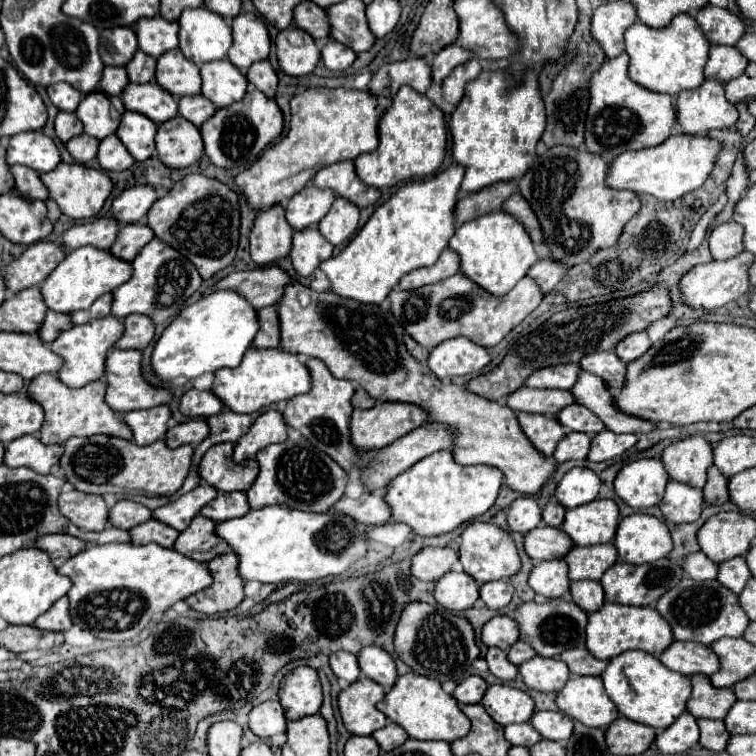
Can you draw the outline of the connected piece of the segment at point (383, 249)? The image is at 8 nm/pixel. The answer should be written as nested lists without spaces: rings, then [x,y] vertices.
[[[453,163],[433,177],[401,185],[395,195],[375,209],[339,255],[319,265],[331,281],[331,291],[361,303],[381,303],[405,273],[433,265],[455,233],[455,207],[463,175],[465,167]]]

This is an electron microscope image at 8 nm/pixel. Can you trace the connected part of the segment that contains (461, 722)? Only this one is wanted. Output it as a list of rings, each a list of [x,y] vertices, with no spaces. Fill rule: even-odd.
[[[415,673],[397,677],[393,689],[385,695],[383,701],[377,703],[377,709],[401,725],[411,739],[443,739],[451,743],[469,733],[469,719],[461,713],[457,701],[441,689],[441,683]]]

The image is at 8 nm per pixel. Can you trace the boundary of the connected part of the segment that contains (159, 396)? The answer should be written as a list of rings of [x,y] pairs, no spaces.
[[[113,349],[107,357],[107,403],[113,411],[117,413],[127,413],[133,409],[149,409],[149,407],[157,407],[161,403],[171,403],[173,393],[171,389],[165,387],[153,387],[143,371],[141,371],[141,351],[139,349]]]

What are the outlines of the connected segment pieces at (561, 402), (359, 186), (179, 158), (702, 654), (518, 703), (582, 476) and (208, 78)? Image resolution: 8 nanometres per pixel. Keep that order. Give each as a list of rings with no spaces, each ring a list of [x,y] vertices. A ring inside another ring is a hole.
[[[521,387],[515,393],[511,393],[505,403],[515,411],[527,411],[527,413],[541,413],[547,417],[555,417],[565,405],[573,405],[575,397],[571,391],[563,389],[531,389]]]
[[[339,161],[335,165],[329,165],[329,167],[321,169],[315,175],[313,183],[317,187],[323,187],[323,189],[333,189],[339,197],[349,199],[357,207],[373,205],[381,197],[379,189],[373,189],[373,187],[361,183],[361,179],[355,173],[355,163],[353,161]]]
[[[179,115],[159,125],[155,143],[159,161],[171,169],[189,167],[203,153],[203,141],[199,129]]]
[[[675,641],[659,655],[659,661],[671,671],[679,671],[687,677],[695,673],[713,675],[719,669],[719,657],[711,651],[711,647],[687,641]]]
[[[491,685],[481,705],[493,717],[493,721],[497,721],[501,727],[509,723],[529,721],[535,709],[535,703],[527,693],[507,685]]]
[[[575,467],[559,481],[555,489],[557,501],[565,509],[573,509],[597,499],[599,493],[599,475],[587,467]]]
[[[227,59],[205,63],[201,67],[201,79],[203,79],[201,87],[203,97],[215,103],[217,107],[241,101],[241,97],[247,91],[245,75]]]

